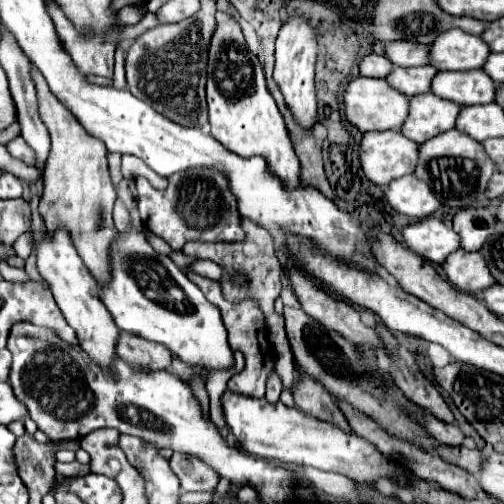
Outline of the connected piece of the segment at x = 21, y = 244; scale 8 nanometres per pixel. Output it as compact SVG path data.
M22 234L16 240L16 244L12 244L12 248L14 248L16 256L20 256L22 260L26 260L30 256L30 252L32 252L32 238L30 238L30 234Z

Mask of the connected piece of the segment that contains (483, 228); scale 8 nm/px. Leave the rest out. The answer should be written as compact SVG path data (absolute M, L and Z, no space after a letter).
M466 208L454 216L454 230L460 234L464 250L480 250L496 224L496 214L488 208Z

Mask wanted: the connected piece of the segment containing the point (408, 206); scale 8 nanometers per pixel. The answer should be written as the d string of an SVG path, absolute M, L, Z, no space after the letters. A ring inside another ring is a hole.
M412 174L392 180L386 198L396 212L412 218L432 216L442 206L442 202L434 196L432 188L424 184L424 180L416 180L416 176Z

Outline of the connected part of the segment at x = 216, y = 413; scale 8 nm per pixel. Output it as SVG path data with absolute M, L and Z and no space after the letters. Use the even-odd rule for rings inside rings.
M234 352L234 368L224 368L224 370L206 370L206 390L210 396L210 420L218 426L226 426L222 418L222 408L220 408L220 396L226 390L228 380L238 374L244 368L244 356L240 352Z

